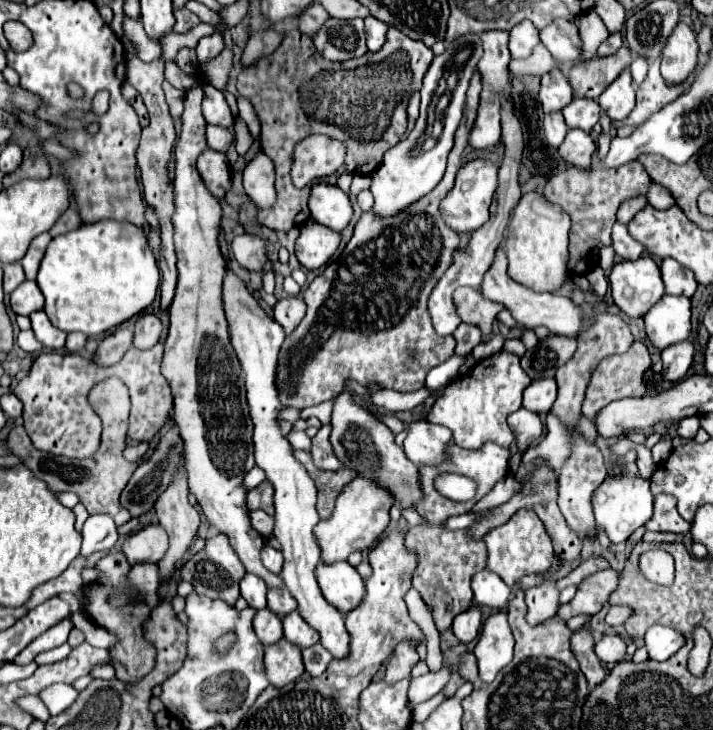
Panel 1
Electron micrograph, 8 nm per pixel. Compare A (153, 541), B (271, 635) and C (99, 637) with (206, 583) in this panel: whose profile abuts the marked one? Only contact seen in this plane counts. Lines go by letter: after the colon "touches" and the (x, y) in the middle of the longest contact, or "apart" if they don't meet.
A: apart
B: apart
C: apart

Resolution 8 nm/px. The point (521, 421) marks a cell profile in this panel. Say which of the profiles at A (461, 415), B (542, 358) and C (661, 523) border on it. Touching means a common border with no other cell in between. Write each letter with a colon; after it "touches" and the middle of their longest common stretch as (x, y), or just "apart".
A: touches (508, 424)
B: apart
C: apart

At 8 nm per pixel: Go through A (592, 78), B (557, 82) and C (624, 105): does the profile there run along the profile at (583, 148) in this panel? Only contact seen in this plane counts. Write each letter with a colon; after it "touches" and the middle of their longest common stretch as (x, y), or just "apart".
A: apart
B: apart
C: apart

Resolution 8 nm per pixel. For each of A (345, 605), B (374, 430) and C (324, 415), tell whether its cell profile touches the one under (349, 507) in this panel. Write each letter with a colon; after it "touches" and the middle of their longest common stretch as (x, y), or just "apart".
A: touches (332, 562)
B: touches (379, 487)
C: apart

